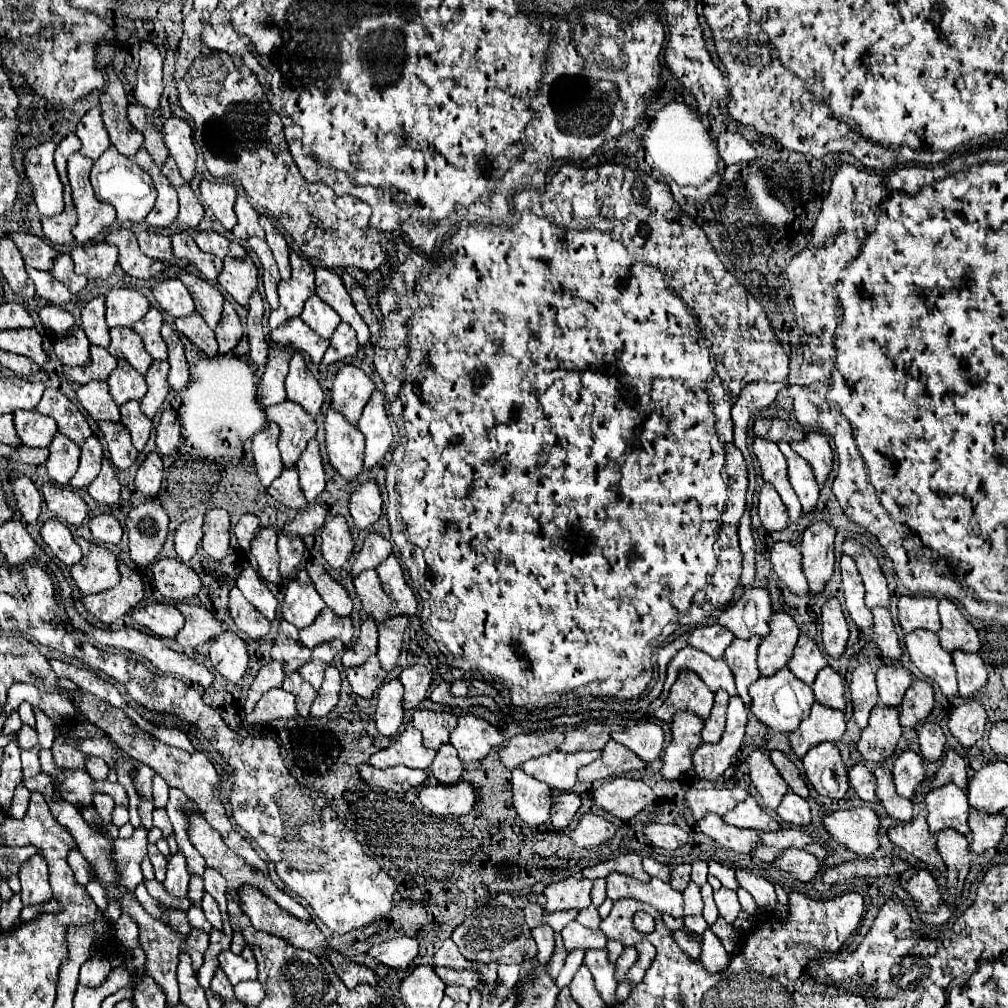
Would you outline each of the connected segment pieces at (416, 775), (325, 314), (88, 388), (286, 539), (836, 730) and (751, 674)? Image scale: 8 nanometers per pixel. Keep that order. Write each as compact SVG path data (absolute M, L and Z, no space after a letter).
M361 764L359 776L363 782L371 786L379 786L385 790L395 790L395 792L405 792L409 788L421 788L423 782L427 780L425 770L413 770L405 766L391 766L385 770L377 770L369 764Z
M311 296L309 302L305 302L305 308L301 312L301 320L313 330L317 332L321 338L331 338L333 330L339 326L339 318L337 312L331 310L329 304L321 302L321 298Z
M89 382L81 386L77 398L95 422L119 422L119 406L113 402L107 382Z
M279 534L277 550L279 550L279 574L283 578L291 578L295 568L297 568L297 564L301 562L301 556L305 552L305 544L297 536Z
M819 702L813 704L809 718L803 718L799 728L789 734L791 750L803 758L809 748L821 742L837 742L845 732L845 716L841 710L829 710Z
M761 638L733 640L725 650L725 662L735 676L737 694L745 702L745 706L751 704L751 696L749 696L747 688L759 678L759 670L757 670L757 646L759 646L759 642L761 642Z

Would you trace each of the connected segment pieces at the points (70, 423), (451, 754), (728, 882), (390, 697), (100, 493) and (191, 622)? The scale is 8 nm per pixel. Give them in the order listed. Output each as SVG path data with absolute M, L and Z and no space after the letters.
M47 388L43 392L43 398L39 400L37 410L45 416L55 418L59 432L65 434L67 438L71 438L79 446L93 434L83 412L63 392L59 392L55 388Z
M445 744L437 750L437 756L431 764L431 770L433 770L433 776L441 784L453 784L463 774L463 762L459 760L457 750L451 744Z
M711 860L711 862L709 862L709 872L711 872L713 876L717 876L723 886L727 886L727 888L731 888L731 890L737 890L737 888L739 888L739 886L737 886L737 878L735 878L735 870L731 870L731 868L727 868L727 866L717 864L717 862Z
M391 680L383 684L377 692L377 710L375 710L375 726L383 736L395 736L403 722L403 688L399 680Z
M105 458L99 476L89 484L87 492L99 504L115 504L117 498L119 498L119 488L121 488L119 480L117 480L117 476L115 476L109 460Z
M177 602L175 606L185 616L185 626L175 636L177 644L183 648L205 644L213 636L217 636L225 630L225 626L219 620L215 620L213 612L203 606L187 604L187 602Z

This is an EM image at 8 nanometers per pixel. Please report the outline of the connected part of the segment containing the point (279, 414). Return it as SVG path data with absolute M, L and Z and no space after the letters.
M291 400L265 408L265 416L281 428L279 450L281 450L283 468L295 466L301 452L305 450L307 442L317 432L315 420L299 404L291 402Z

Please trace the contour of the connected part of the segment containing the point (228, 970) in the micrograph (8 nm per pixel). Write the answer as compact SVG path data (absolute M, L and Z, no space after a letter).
M247 946L243 954L233 954L229 950L219 954L219 966L223 968L227 980L235 986L243 980L257 980L257 964L253 958L253 950Z

